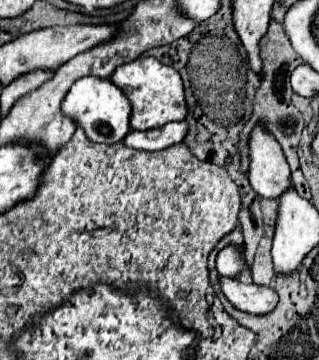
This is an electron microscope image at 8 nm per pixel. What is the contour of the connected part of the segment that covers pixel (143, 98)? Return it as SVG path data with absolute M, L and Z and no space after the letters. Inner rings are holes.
M136 58L132 62L118 66L110 76L110 80L124 90L124 94L132 104L132 116L130 116L132 130L150 130L186 118L182 78L172 66L166 66L156 58Z

